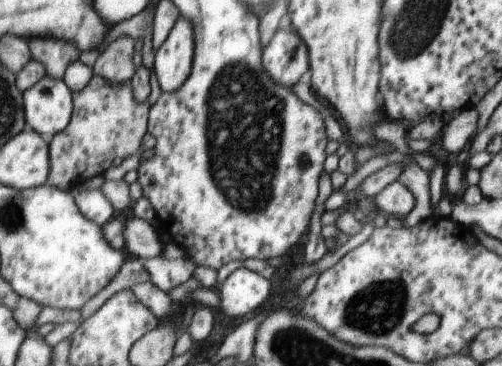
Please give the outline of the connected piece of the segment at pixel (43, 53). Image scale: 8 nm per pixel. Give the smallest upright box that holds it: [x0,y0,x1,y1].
[30,39,80,79]

